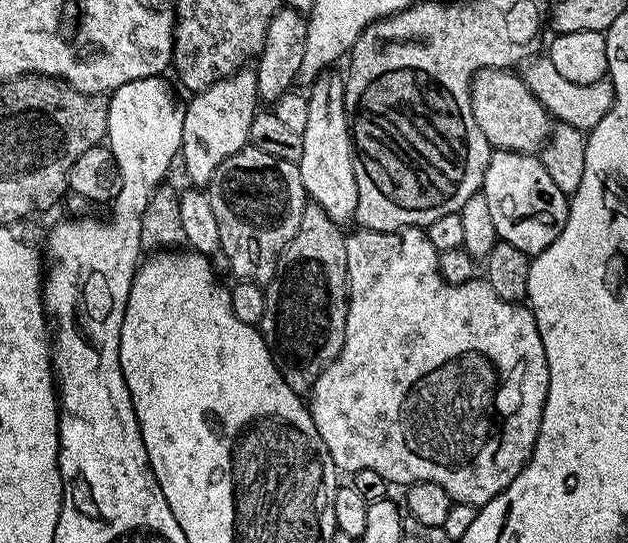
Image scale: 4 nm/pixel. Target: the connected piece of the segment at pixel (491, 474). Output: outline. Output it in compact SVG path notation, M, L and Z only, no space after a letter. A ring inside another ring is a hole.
M406 226L406 227L404 227L404 228L403 228L403 229L402 229L402 230L393 230L393 231L392 231L392 232L380 232L380 231L379 231L379 230L368 230L368 229L365 229L365 228L358 228L358 229L355 229L355 231L356 231L356 232L355 232L355 234L352 234L352 232L350 232L350 233L347 233L347 234L346 234L346 276L347 276L347 279L348 279L348 301L347 301L347 304L346 304L346 327L345 327L345 328L344 328L344 348L343 348L343 349L342 349L342 351L341 351L341 352L340 352L340 356L339 356L339 357L338 357L338 359L337 359L337 360L335 360L335 361L334 361L334 363L333 363L333 364L332 364L332 365L330 365L330 366L329 366L329 367L328 367L328 368L327 368L327 369L326 369L326 370L325 370L325 372L323 372L323 373L322 373L322 374L321 374L321 375L320 375L320 376L319 376L319 377L318 377L318 379L317 379L317 380L316 380L316 384L315 384L315 385L314 385L314 386L313 386L313 388L311 388L311 390L310 390L310 393L309 393L309 395L308 395L308 412L309 412L309 414L310 414L310 415L311 415L311 416L312 416L312 420L313 420L313 421L314 421L314 423L315 423L315 424L316 424L316 432L320 432L320 440L324 440L324 444L325 444L325 445L326 445L326 447L327 447L327 448L328 448L328 452L329 452L329 453L330 453L330 455L331 455L331 456L332 456L332 460L333 460L333 461L334 461L334 462L335 462L335 464L336 464L336 465L337 465L337 466L338 466L338 469L339 469L339 471L342 471L342 472L345 472L345 473L346 473L346 470L347 470L347 475L350 475L350 476L352 476L352 475L354 475L354 473L355 473L355 472L356 472L356 471L357 471L357 470L371 470L371 471L372 471L372 472L380 472L380 476L384 476L384 480L385 480L385 481L386 481L386 482L387 482L387 484L393 484L393 485L394 485L394 482L395 482L395 484L396 484L396 485L398 485L398 486L399 486L399 488L405 488L405 487L408 487L408 486L411 486L411 484L413 484L413 483L414 483L414 482L431 482L431 483L432 483L432 484L440 484L440 488L444 488L444 492L448 492L448 496L449 496L449 497L450 497L450 499L451 499L451 500L453 500L453 501L454 501L454 502L455 502L455 503L462 503L462 504L464 504L464 505L470 505L470 506L475 506L475 507L477 507L477 508L481 508L481 507L484 507L484 506L487 506L487 505L488 505L488 503L489 503L489 502L491 502L491 501L492 501L492 500L493 500L493 498L495 498L495 497L496 497L496 496L500 496L500 492L504 492L504 488L508 488L508 484L512 484L512 480L516 480L516 476L517 476L517 475L518 475L518 473L520 473L520 472L521 472L521 471L522 471L522 468L523 468L523 466L525 466L525 465L526 465L526 462L527 462L527 461L528 461L528 459L530 459L530 454L531 454L531 452L533 452L533 450L534 450L534 445L535 445L535 444L536 444L536 436L537 436L537 435L538 435L538 433L539 433L539 432L540 432L540 420L541 420L541 419L542 419L542 413L543 413L543 412L544 412L544 404L545 404L545 403L546 403L546 397L547 397L547 396L548 396L548 380L549 380L549 379L550 379L550 369L549 369L549 368L548 368L548 360L547 360L547 359L546 359L546 353L545 353L545 352L544 352L544 344L543 344L543 343L542 343L542 337L541 337L541 336L540 336L540 332L539 332L539 331L538 331L538 325L537 325L537 324L536 324L536 320L535 320L535 319L534 319L534 312L533 312L533 310L531 310L531 309L529 309L529 308L527 308L527 307L526 307L526 306L525 306L525 305L522 305L522 304L515 304L515 303L512 303L512 302L505 302L505 301L504 301L504 300L500 300L500 296L496 296L496 292L492 292L492 288L491 288L491 287L490 287L490 284L489 284L489 282L487 282L487 281L485 281L485 280L471 280L471 281L468 281L468 282L465 282L465 283L464 283L464 284L460 284L460 285L459 285L459 286L453 286L453 284L451 284L451 282L446 282L446 281L445 281L445 280L443 280L443 279L442 279L442 274L441 274L441 273L440 273L440 272L439 272L439 270L438 270L438 255L439 255L439 253L440 253L440 251L438 251L438 249L436 249L436 247L435 247L435 246L433 246L433 245L432 245L432 243L431 243L431 242L430 242L430 241L429 241L429 240L428 240L428 236L427 236L427 235L426 235L426 231L425 231L425 229L422 229L422 228L419 228L419 227L417 227L417 226Z

